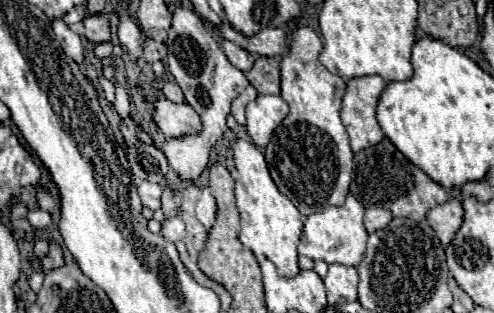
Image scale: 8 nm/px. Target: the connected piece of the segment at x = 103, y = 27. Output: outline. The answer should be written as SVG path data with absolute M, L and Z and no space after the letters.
M88 16L69 27L80 36L86 36L90 42L110 42L110 16Z

